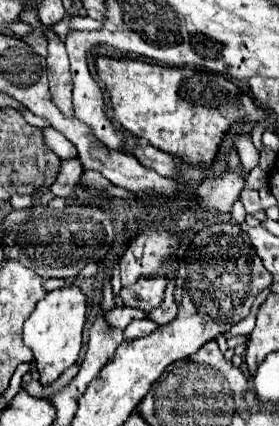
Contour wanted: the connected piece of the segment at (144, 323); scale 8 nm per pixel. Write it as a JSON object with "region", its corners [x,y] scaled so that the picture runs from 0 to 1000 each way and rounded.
{"region":[[[480,751],[480,756],[466,756],[466,765],[444,775],[444,789],[452,789],[452,798],[509,793],[509,789],[545,784],[559,770],[566,770],[566,756],[552,756],[552,751]]]}

